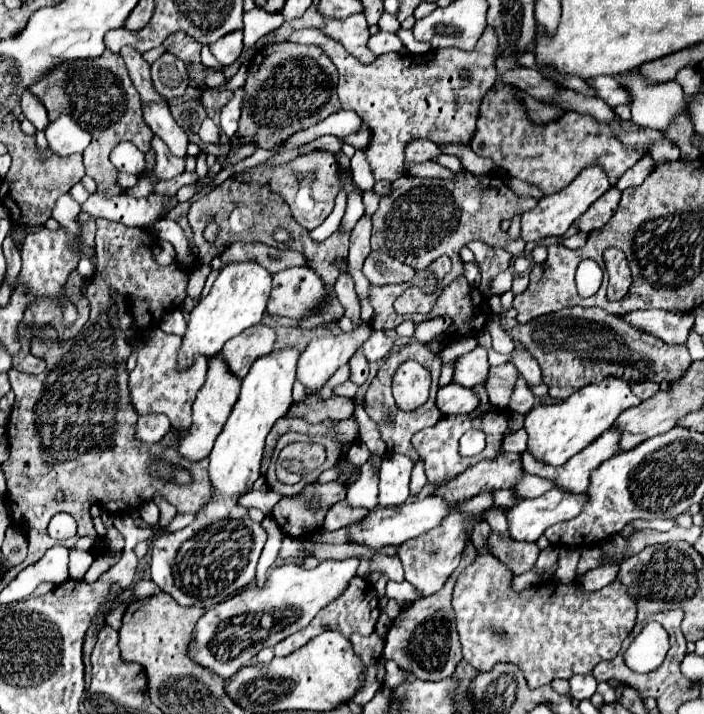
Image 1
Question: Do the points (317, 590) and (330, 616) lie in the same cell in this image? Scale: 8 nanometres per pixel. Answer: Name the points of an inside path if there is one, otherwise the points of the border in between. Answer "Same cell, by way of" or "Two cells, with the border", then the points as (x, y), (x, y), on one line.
Two cells, with the border (273, 648), (279, 641), (307, 627), (319, 614), (319, 611), (322, 611), (335, 599), (338, 599), (349, 586), (351, 579), (358, 576)

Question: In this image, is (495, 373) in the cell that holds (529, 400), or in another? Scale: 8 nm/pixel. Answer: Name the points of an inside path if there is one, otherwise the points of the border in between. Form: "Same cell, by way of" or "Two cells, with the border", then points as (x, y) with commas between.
Two cells, with the border (508, 410), (508, 405), (510, 405), (512, 392), (515, 390), (516, 380), (519, 380), (520, 376)

